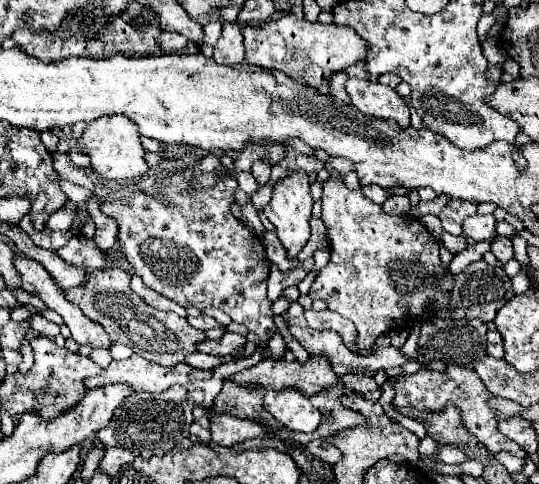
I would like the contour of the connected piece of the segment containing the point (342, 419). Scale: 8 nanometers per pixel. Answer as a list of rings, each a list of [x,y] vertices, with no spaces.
[[[327,387],[327,389],[321,389],[319,393],[315,393],[313,397],[309,397],[309,401],[321,411],[323,415],[323,423],[320,423],[319,427],[313,433],[297,433],[297,431],[291,431],[291,429],[279,429],[281,437],[283,439],[295,439],[299,443],[309,443],[312,440],[337,435],[339,431],[347,429],[347,427],[355,427],[355,425],[361,425],[361,423],[367,423],[367,419],[359,413],[353,413],[349,409],[345,409],[341,403],[339,403],[339,395],[341,395],[341,387]]]

